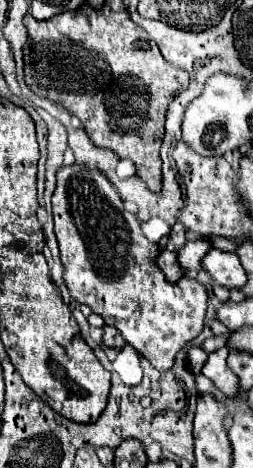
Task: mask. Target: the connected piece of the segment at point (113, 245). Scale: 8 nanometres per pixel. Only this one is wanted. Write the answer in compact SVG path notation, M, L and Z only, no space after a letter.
M62 166L56 172L52 212L70 296L118 328L124 340L156 370L170 370L176 354L204 328L206 286L190 276L176 284L164 278L156 264L160 254L156 242L142 234L138 218L124 208L122 198L98 168Z

